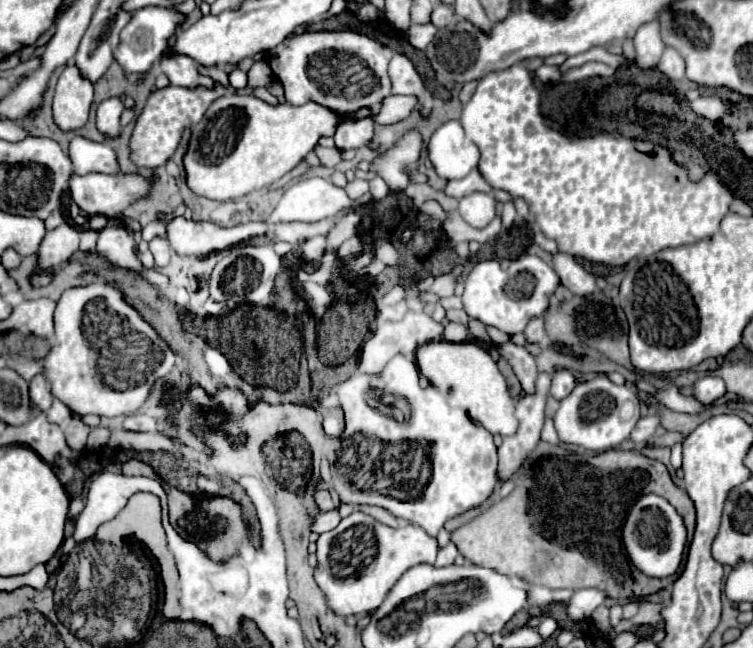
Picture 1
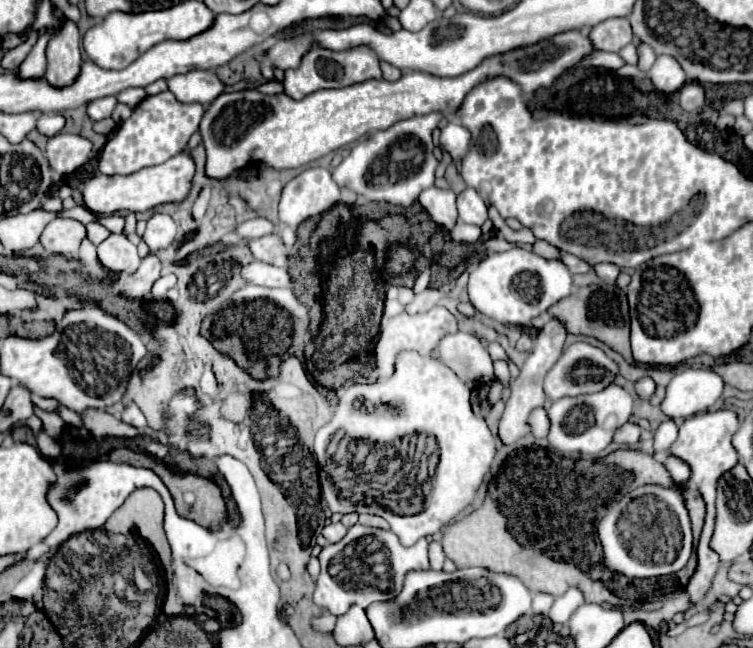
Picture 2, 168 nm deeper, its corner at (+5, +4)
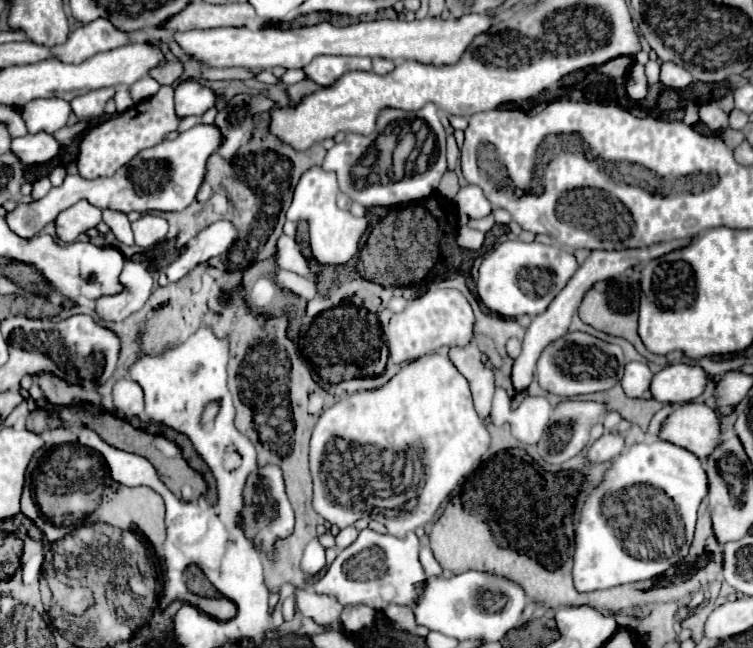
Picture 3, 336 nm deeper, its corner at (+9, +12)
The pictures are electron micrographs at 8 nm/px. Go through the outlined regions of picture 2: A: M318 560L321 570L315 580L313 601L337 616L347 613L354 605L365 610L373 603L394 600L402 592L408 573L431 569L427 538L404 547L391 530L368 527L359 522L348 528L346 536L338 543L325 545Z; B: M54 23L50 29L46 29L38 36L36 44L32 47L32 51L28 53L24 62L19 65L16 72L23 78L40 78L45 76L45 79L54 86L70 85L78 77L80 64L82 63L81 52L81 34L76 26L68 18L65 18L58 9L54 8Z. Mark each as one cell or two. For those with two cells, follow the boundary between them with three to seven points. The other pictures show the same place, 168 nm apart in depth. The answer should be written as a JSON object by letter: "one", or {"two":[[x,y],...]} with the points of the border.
{"A":"one","B":{"two":[[51,29],[45,47],[46,65],[43,72],[44,75]]}}

